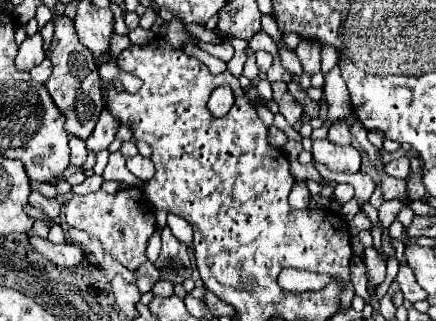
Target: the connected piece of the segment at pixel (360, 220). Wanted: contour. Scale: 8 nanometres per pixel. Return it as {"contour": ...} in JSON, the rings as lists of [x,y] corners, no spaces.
{"contour":[[[359,211],[352,221],[350,222],[350,225],[352,225],[351,228],[349,228],[349,233],[352,236],[355,236],[355,230],[368,230],[370,231],[372,228],[372,223],[368,219],[368,217],[364,214],[364,212]]]}

